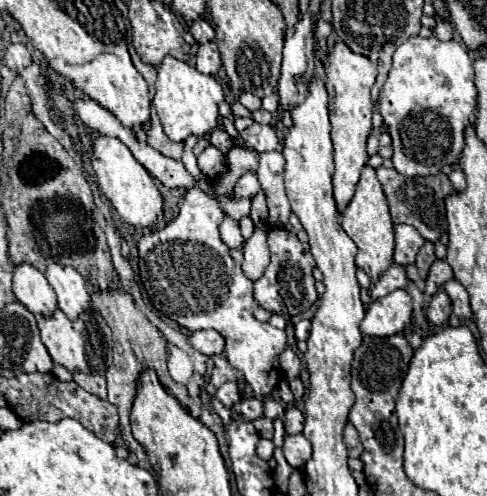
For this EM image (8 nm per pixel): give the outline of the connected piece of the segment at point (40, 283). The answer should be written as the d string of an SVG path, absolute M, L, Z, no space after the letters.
M22 264L14 268L14 286L18 302L24 304L34 316L52 316L56 306L56 294L50 288L48 280L40 270L30 264Z

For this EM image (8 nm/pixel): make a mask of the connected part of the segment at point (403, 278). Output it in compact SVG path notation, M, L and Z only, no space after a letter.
M392 264L386 272L384 272L384 276L380 276L380 280L378 280L378 284L374 284L374 288L372 288L372 300L376 300L376 298L382 298L382 296L386 296L388 292L392 292L392 290L398 290L398 288L406 288L408 286L408 276L406 276L406 268L402 268L400 264Z

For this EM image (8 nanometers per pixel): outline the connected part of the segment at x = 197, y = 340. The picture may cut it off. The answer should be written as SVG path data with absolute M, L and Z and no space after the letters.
M198 330L198 332L192 332L188 340L190 340L192 348L198 350L198 352L202 352L204 356L214 356L214 354L218 354L218 352L224 350L224 340L214 330Z

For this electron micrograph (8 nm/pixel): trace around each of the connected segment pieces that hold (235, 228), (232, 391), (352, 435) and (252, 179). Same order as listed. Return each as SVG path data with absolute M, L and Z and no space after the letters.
M224 216L222 224L220 224L220 238L228 248L234 248L234 250L242 250L246 244L246 240L240 234L238 222L230 220L230 216Z
M224 382L218 392L216 392L216 398L226 406L230 408L234 402L238 402L242 396L240 396L240 388L236 382Z
M346 424L346 428L344 428L344 442L348 446L348 456L350 458L360 458L362 442L360 442L358 432L356 432L356 428L352 424Z
M244 172L242 178L234 186L236 196L242 196L242 198L252 198L258 190L260 190L260 184L258 184L254 172Z

